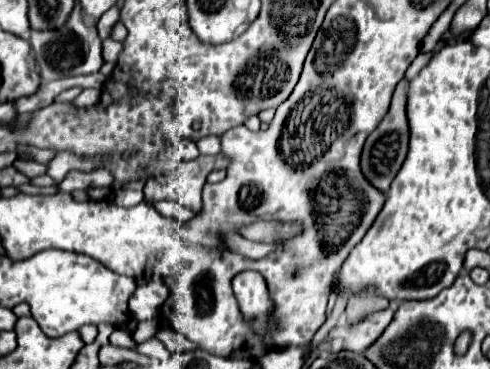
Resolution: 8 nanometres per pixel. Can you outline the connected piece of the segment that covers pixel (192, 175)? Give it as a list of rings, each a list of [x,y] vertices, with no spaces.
[[[225,154],[215,156],[199,156],[191,162],[183,162],[177,170],[151,176],[145,182],[145,200],[159,202],[159,200],[175,200],[181,206],[191,208],[193,212],[201,210],[201,188],[205,178],[213,170],[225,170],[229,166],[229,158]]]

